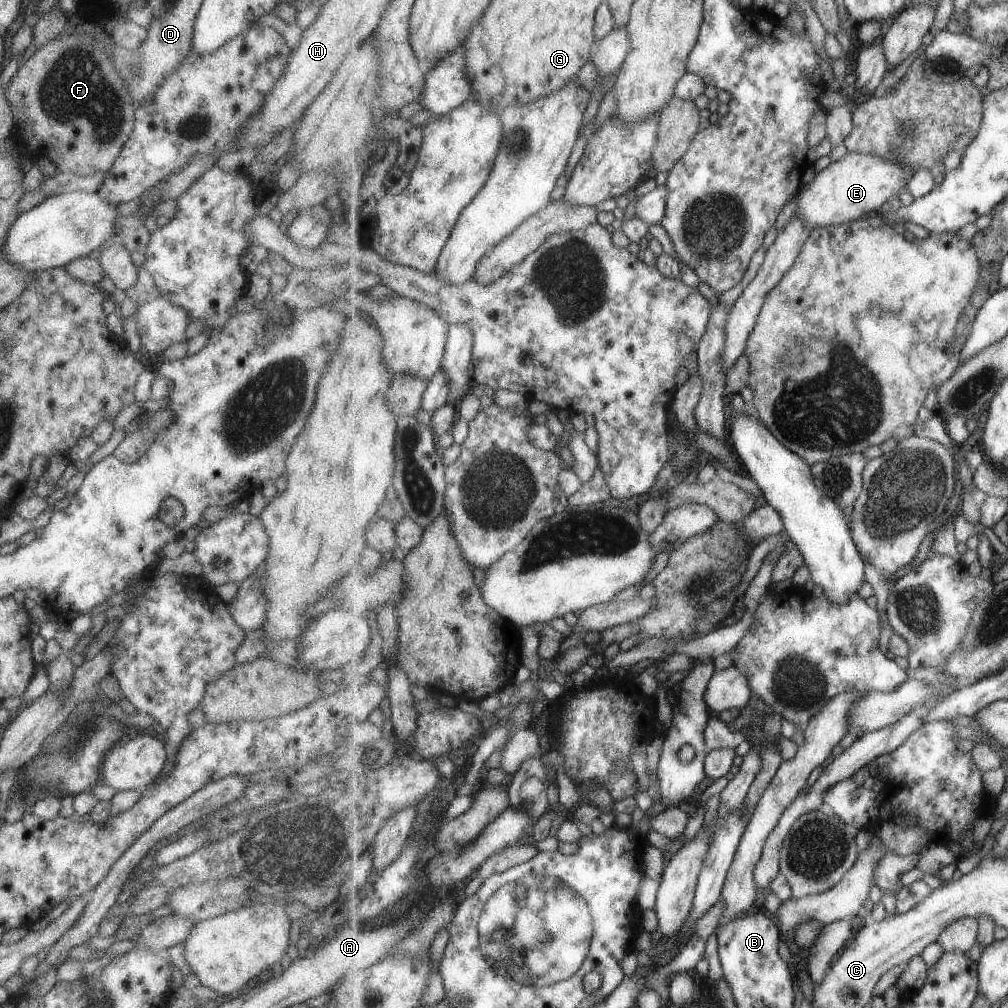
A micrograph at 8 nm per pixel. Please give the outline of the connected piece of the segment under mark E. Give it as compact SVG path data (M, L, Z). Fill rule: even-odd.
M847 151L845 156L831 162L814 176L797 198L795 213L799 218L805 218L812 230L839 226L844 222L880 213L880 208L891 198L909 190L908 183L915 173L913 168L895 164L881 156Z

